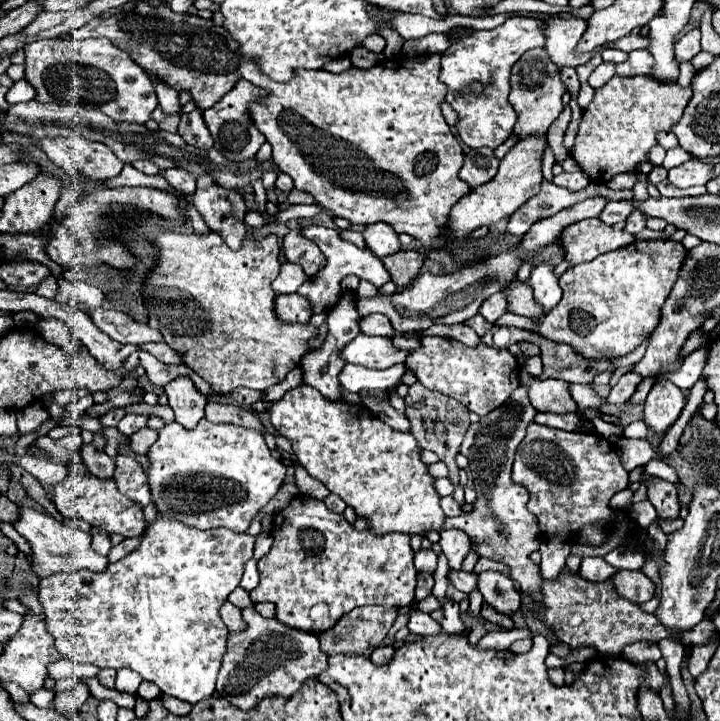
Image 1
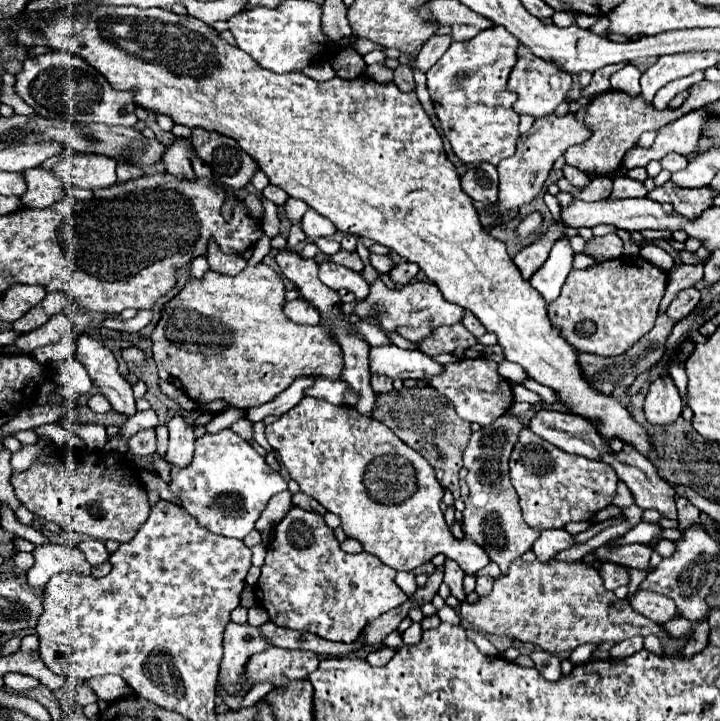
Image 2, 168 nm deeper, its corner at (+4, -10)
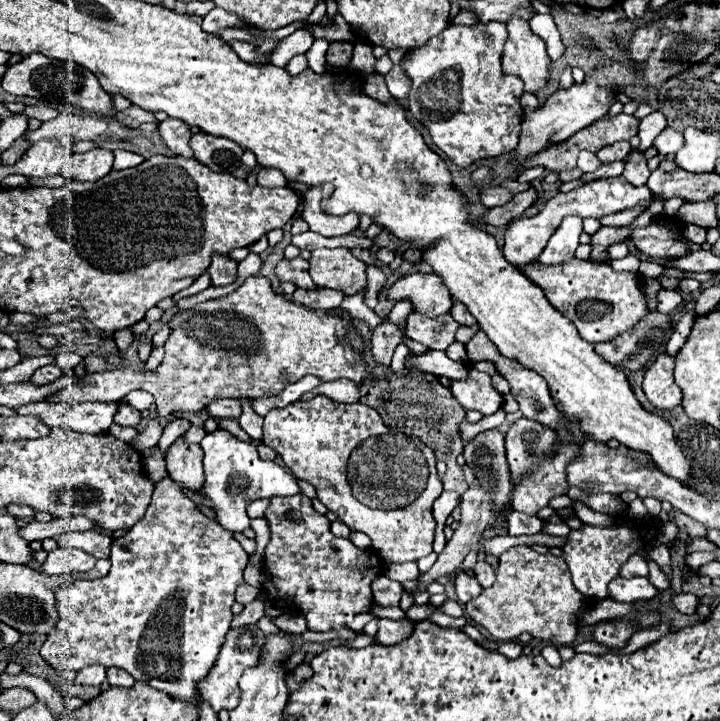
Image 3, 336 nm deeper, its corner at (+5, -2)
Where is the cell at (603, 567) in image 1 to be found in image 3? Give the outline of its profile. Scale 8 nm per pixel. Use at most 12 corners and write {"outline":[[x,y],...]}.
{"outline":[[636,554],[622,568],[620,576],[648,576],[648,562]]}

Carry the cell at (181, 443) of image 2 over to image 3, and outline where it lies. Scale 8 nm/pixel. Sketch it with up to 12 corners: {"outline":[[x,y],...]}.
{"outline":[[178,438],[166,470],[196,494],[204,488],[202,448]]}

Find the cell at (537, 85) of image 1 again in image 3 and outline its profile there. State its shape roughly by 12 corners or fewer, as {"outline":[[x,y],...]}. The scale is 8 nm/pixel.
{"outline":[[520,16],[506,20],[502,70],[528,92],[548,82],[552,64]]}

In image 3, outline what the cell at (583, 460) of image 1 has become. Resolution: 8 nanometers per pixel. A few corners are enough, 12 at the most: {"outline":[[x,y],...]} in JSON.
{"outline":[[518,418],[506,432],[512,508],[536,514],[566,492],[578,444]]}

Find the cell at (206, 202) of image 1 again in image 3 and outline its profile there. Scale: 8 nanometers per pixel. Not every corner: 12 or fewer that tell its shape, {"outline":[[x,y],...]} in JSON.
{"outline":[[212,256],[208,268],[212,286],[232,284],[238,264]]}

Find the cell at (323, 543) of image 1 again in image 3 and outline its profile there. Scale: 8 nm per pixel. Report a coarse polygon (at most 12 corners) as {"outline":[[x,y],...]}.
{"outline":[[304,494],[264,518],[270,602],[312,632],[368,612],[382,568]]}

